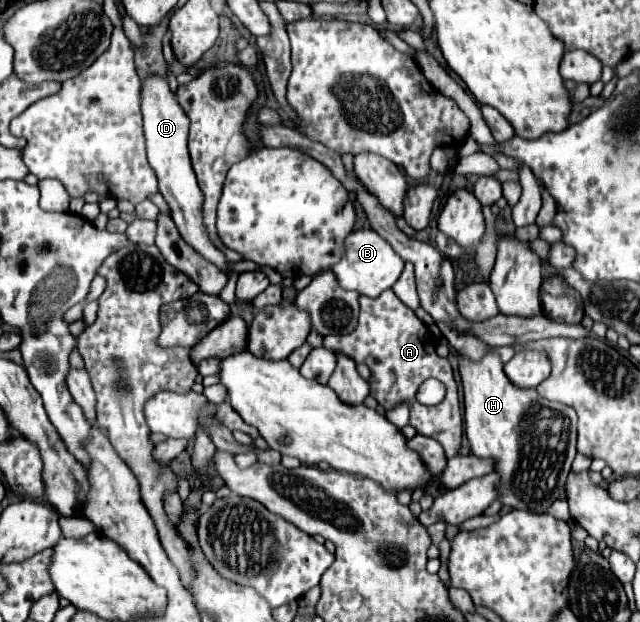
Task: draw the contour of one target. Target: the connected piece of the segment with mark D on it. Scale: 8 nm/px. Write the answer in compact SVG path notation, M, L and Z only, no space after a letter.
M150 74L142 80L140 100L142 100L148 162L156 170L160 194L164 196L164 200L168 202L168 206L172 210L172 220L174 220L178 232L196 252L200 252L206 260L214 262L216 266L220 266L222 270L228 272L226 258L222 258L220 250L214 250L214 246L210 246L210 240L206 238L206 230L202 226L202 218L200 218L202 216L202 212L200 212L202 192L198 188L198 182L196 182L196 176L194 176L194 170L192 170L192 164L190 164L190 156L188 156L186 142L188 142L190 120L188 120L186 112L178 104L178 100L176 100L174 92L170 90L166 78L156 76L156 74Z

